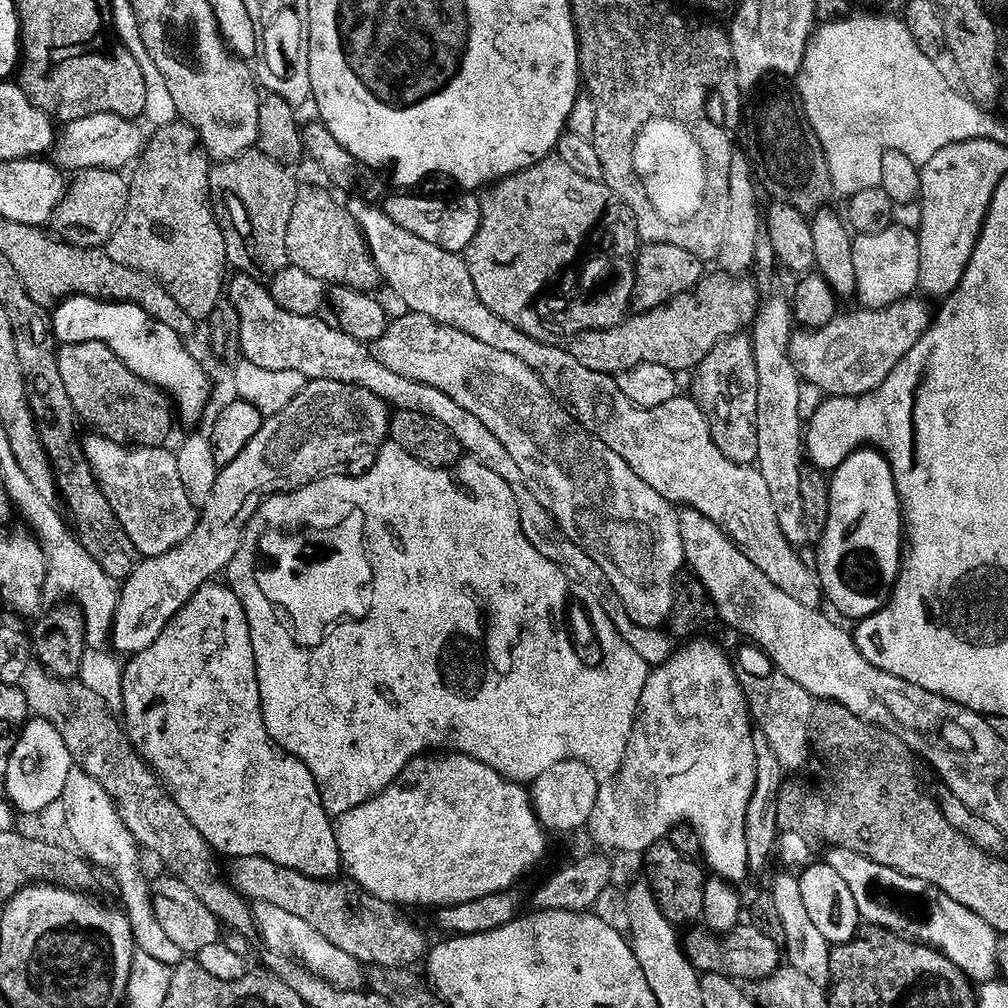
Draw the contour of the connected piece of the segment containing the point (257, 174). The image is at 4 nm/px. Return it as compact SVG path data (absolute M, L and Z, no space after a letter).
M249 150L233 160L213 163L208 174L208 191L212 193L212 206L226 242L228 263L235 267L237 264L243 275L261 282L272 281L283 268L289 267L286 230L290 228L290 214L294 214L298 183L288 171L274 158L259 150Z

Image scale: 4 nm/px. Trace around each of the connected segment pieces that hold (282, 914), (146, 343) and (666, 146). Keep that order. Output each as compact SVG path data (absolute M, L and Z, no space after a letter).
M270 902L251 905L252 919L255 931L260 931L260 936L264 939L264 944L272 952L277 952L280 956L289 956L289 961L303 966L318 978L337 986L348 986L356 976L358 965L346 950L338 950L334 942L326 942L322 934L318 934L302 918L295 917L294 914L287 913L286 910L278 910L278 906L270 906Z
M70 296L55 305L51 313L52 335L60 344L102 342L134 374L164 389L175 407L188 420L196 420L208 404L208 376L188 353L185 341L170 326L162 326L146 310L133 304L95 300L89 296Z
M657 118L646 122L636 133L636 141L632 146L632 165L636 178L644 188L649 204L668 226L684 226L696 219L698 213L705 211L704 195L710 192L710 177L706 163L706 149L700 145L692 129L687 128L679 120Z

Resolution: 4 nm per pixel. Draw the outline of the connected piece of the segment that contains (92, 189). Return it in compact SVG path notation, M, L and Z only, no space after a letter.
M85 168L75 176L76 181L71 181L64 200L56 207L55 231L61 240L70 241L76 248L104 248L128 208L129 181L111 168Z

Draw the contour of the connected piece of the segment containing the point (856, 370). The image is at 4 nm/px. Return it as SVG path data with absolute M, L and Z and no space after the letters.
M909 298L901 300L900 303L890 306L889 308L866 308L863 310L855 310L849 316L844 314L837 314L833 320L826 326L815 330L796 330L793 331L792 341L790 342L790 358L794 362L796 372L799 374L801 381L806 384L813 384L818 386L818 390L824 393L825 397L831 398L833 396L865 396L874 392L878 386L882 386L882 382L886 382L886 378L890 378L890 374L898 366L898 362L902 362L902 358L906 354L910 354L910 350L914 350L914 346L918 346L918 342L922 338L922 334L927 330L930 323L930 312L928 316L927 308L916 299Z

